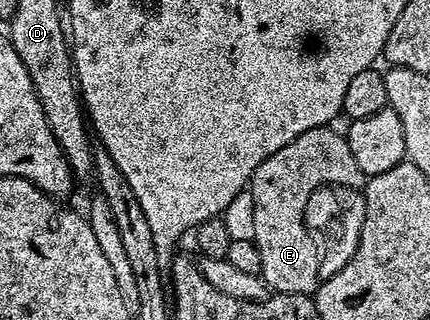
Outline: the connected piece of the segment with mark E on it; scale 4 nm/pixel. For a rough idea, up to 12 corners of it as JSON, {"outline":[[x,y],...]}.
{"outline":[[310,129],[249,182],[261,276],[314,294],[319,247],[305,207],[365,178],[347,138]]}

